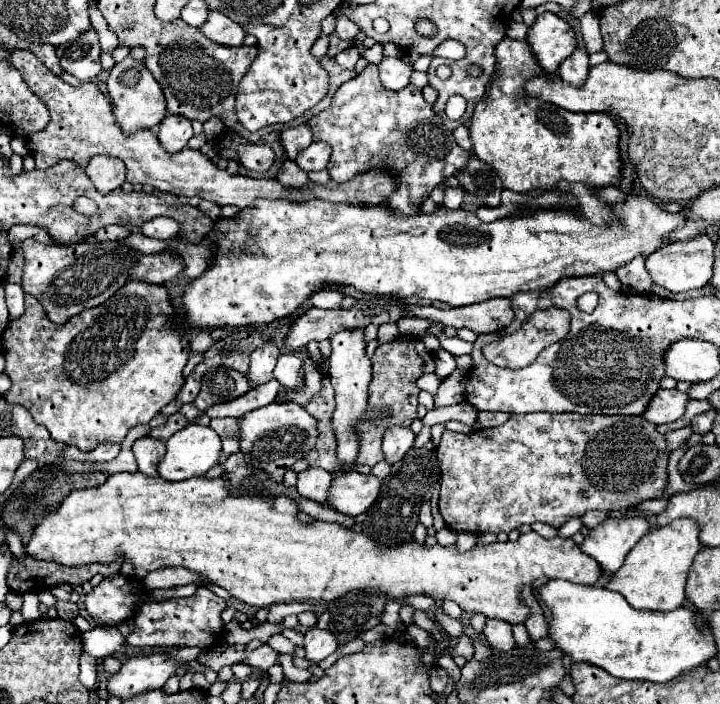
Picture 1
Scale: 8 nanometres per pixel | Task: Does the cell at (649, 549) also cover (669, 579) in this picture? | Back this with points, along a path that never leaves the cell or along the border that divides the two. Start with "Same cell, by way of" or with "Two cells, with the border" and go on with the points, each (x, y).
Same cell, by way of (661, 561)

